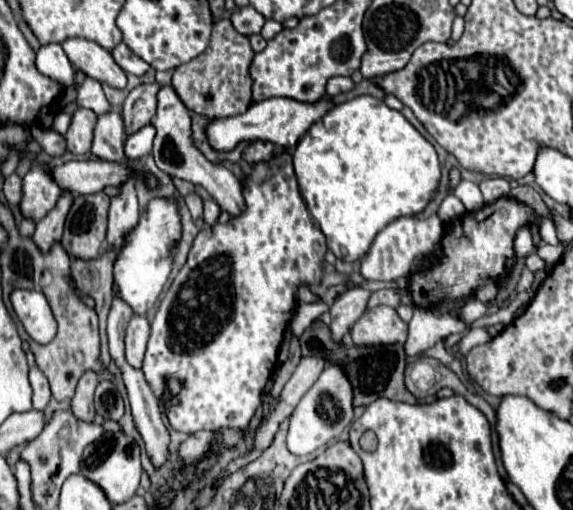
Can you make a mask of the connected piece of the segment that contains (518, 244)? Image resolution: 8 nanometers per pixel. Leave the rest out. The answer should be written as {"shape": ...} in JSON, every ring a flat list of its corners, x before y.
{"shape":[[525,227,519,231,517,239,515,239,515,253,517,257,527,257,531,253,537,253,537,245,531,239,531,231]]}

